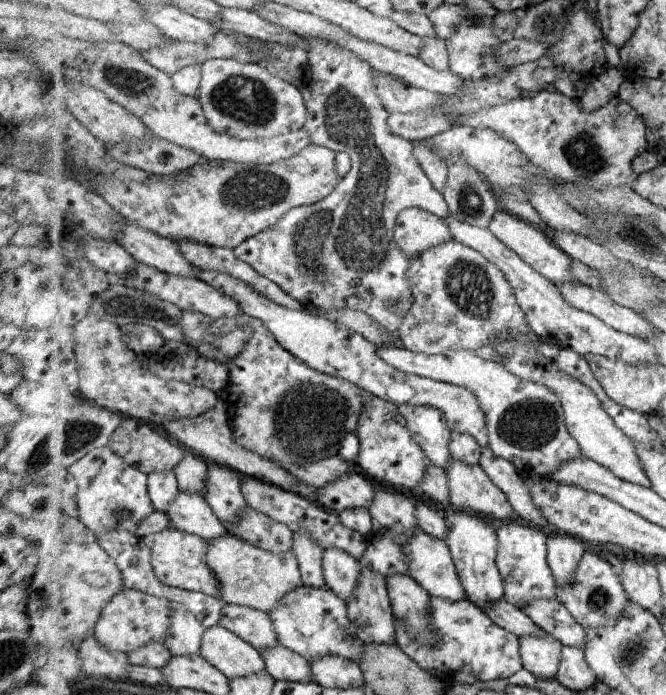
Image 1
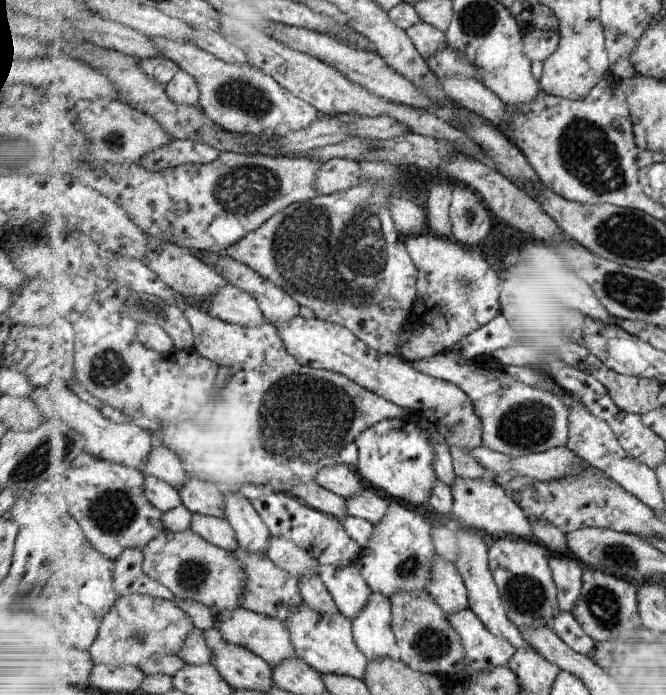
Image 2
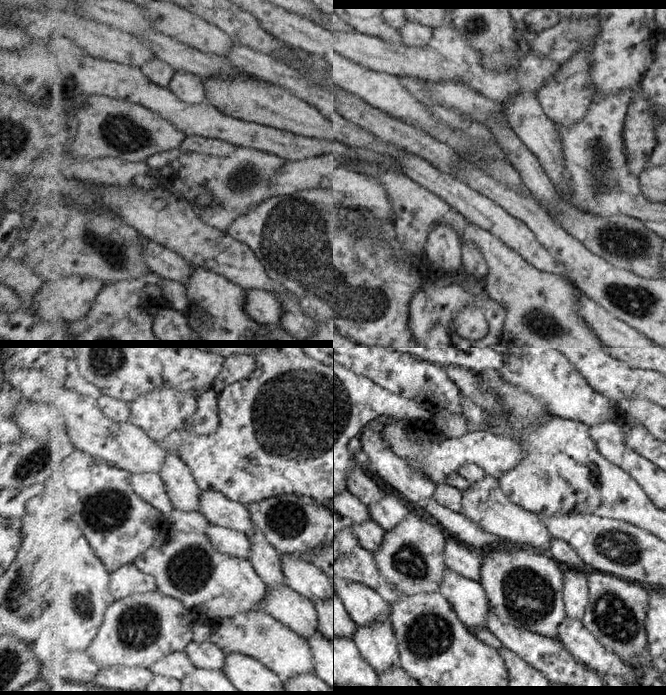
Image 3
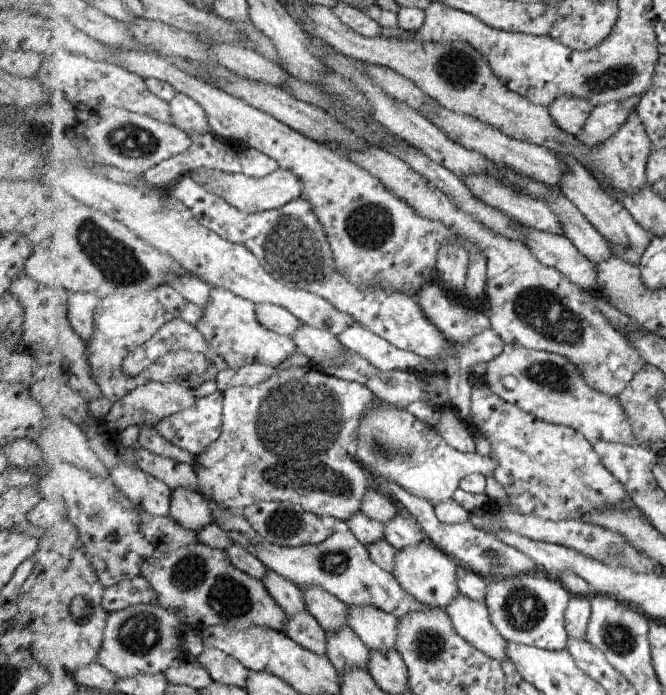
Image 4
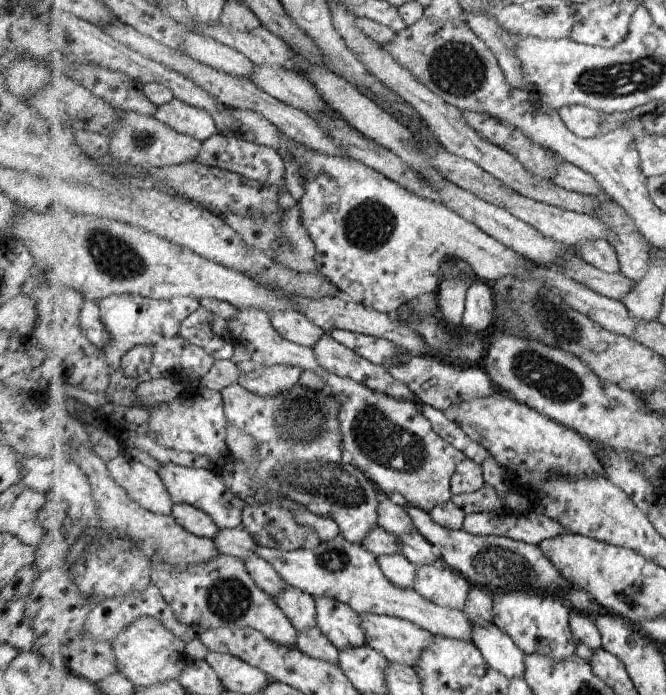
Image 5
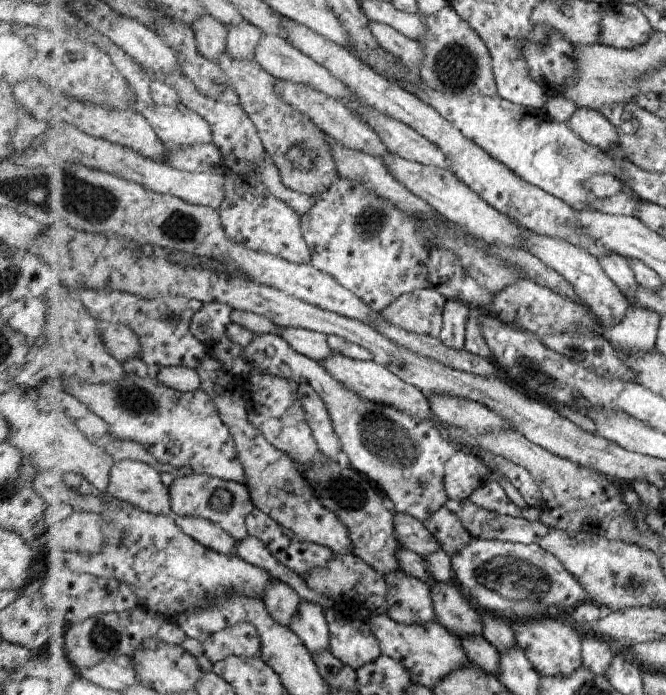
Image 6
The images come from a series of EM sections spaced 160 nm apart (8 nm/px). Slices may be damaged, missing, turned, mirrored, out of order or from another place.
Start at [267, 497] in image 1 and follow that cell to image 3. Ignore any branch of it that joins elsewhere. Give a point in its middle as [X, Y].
[293, 527]

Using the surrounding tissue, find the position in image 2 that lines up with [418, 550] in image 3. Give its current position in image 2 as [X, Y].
[418, 559]

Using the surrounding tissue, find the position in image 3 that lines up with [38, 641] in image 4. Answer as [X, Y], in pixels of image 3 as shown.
[38, 636]

